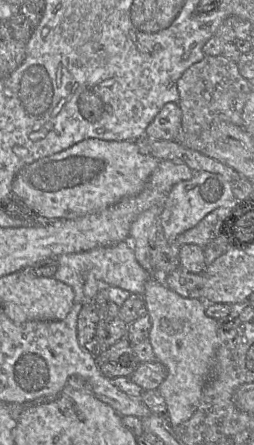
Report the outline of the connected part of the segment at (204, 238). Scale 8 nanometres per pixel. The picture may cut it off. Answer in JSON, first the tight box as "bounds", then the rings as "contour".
{"bounds":[175,200,238,249],"contour":[[[238,200],[229,202],[209,213],[195,227],[180,234],[175,244],[178,246],[195,244],[204,249],[210,241],[219,235],[220,226],[224,219],[233,211],[236,201]]]}

